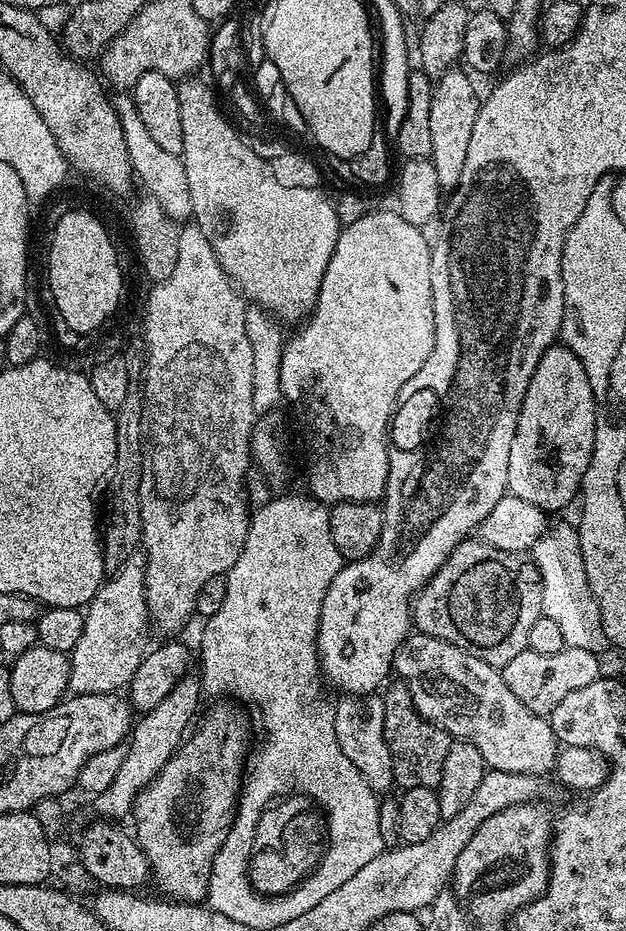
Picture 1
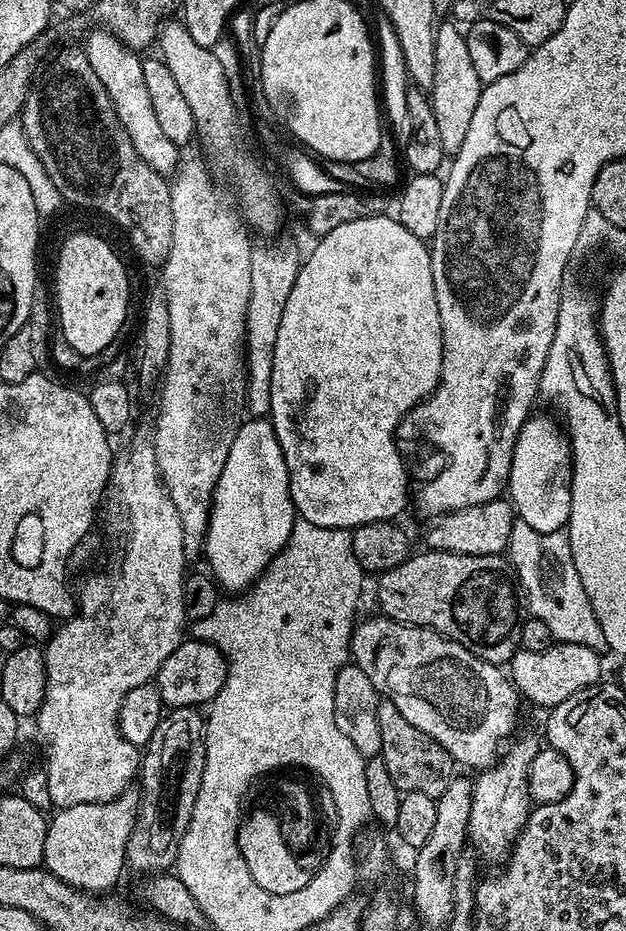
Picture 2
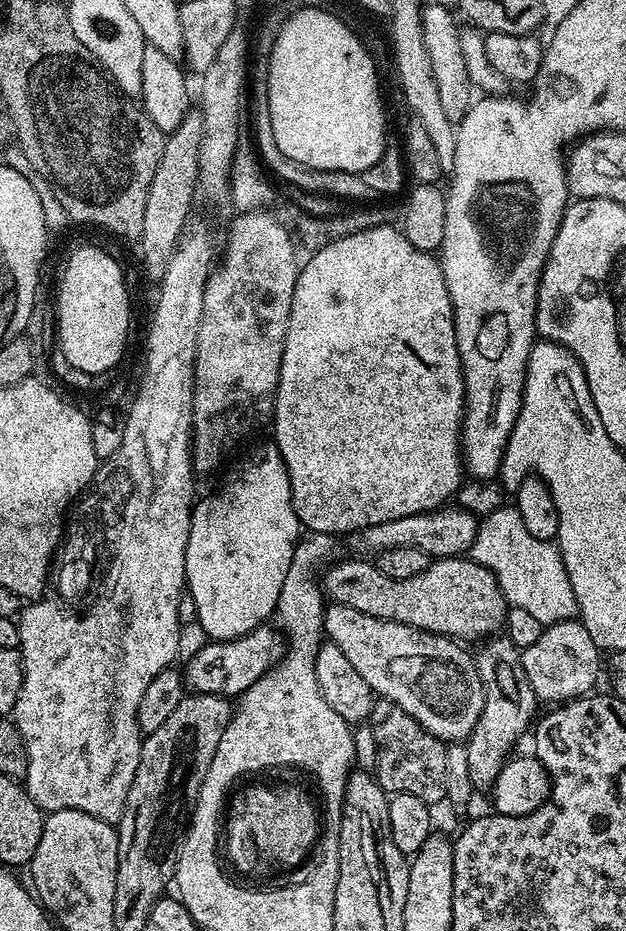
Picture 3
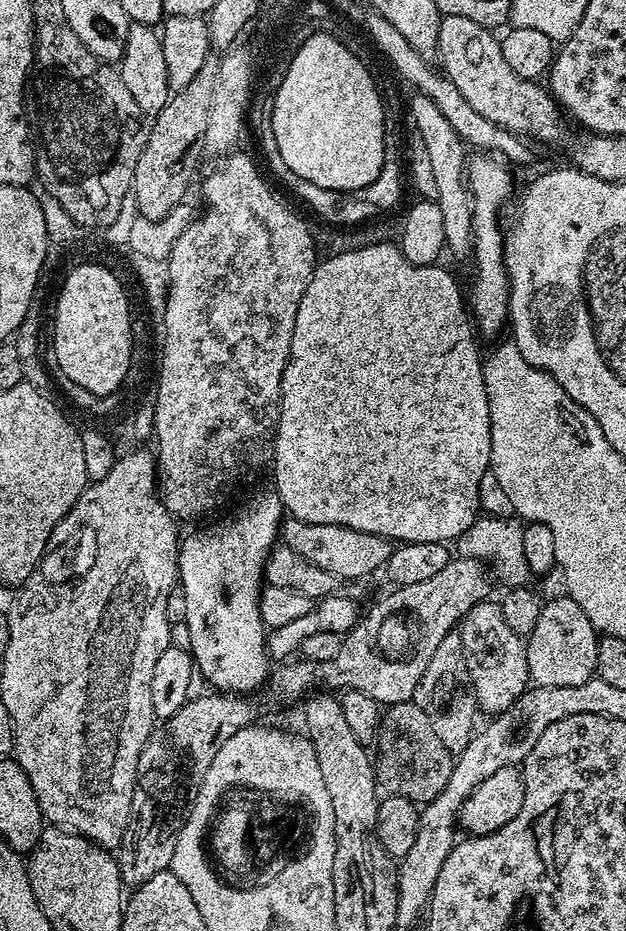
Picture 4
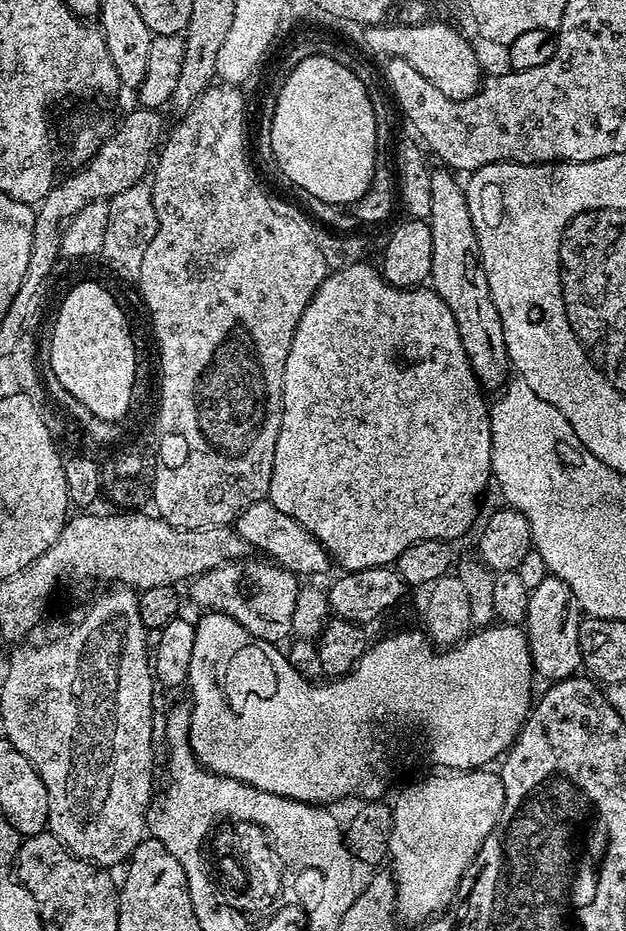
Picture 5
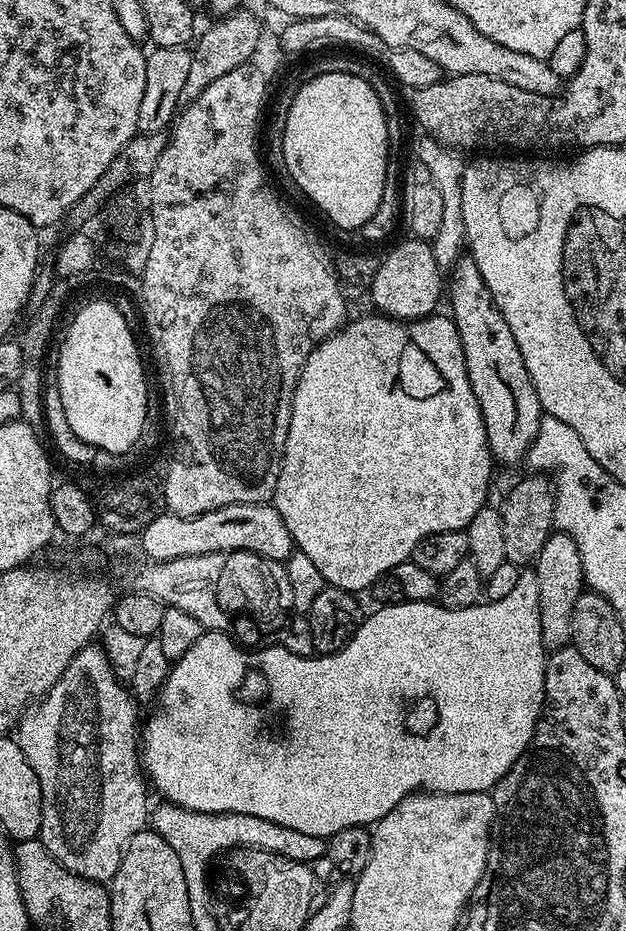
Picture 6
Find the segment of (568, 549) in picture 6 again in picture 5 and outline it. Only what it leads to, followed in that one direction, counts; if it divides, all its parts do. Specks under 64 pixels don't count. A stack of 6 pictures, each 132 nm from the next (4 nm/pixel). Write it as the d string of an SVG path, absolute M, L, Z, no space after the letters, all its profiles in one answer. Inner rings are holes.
M549 574L536 588L529 591L530 606L526 621L528 649L537 677L545 676L548 682L568 680L581 671L584 659L580 653L580 621L582 613L574 590L556 576Z

